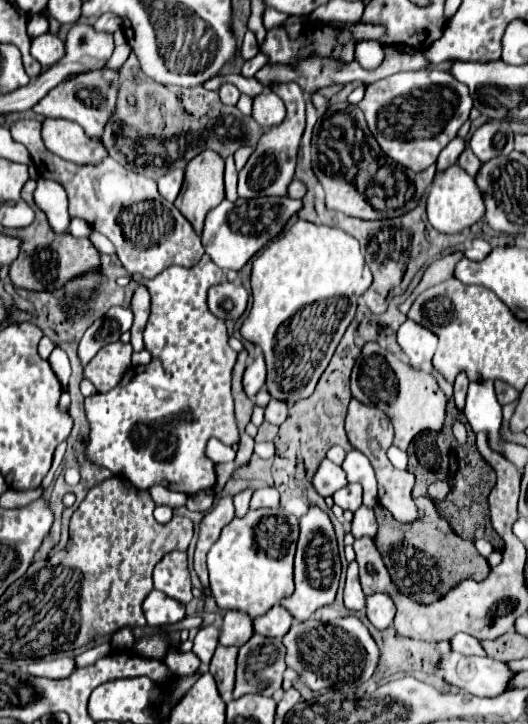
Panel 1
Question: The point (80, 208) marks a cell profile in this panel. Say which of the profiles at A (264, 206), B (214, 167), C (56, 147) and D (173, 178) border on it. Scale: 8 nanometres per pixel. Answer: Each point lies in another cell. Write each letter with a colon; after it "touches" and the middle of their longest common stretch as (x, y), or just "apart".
A: touches (202, 245)
B: touches (186, 219)
C: touches (62, 157)
D: touches (161, 194)

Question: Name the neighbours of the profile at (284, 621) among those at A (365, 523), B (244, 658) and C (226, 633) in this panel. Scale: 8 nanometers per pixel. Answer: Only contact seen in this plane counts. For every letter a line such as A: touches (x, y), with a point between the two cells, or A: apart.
A: apart
B: touches (268, 636)
C: touches (252, 626)

